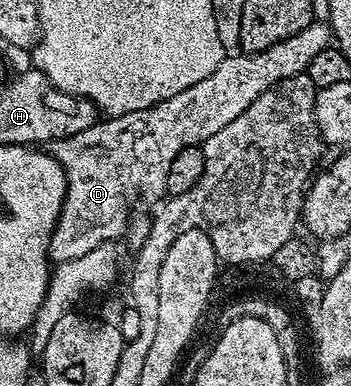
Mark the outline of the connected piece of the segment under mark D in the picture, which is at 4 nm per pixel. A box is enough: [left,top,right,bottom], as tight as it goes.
[49,22,333,264]

